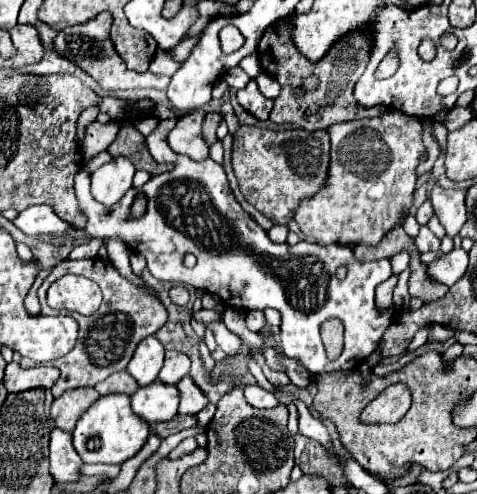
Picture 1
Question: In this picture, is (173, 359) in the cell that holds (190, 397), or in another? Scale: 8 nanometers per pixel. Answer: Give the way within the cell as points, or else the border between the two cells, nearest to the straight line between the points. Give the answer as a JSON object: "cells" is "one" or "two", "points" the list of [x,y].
{"cells":"two","points":[[175,385],[185,375],[189,374]]}

